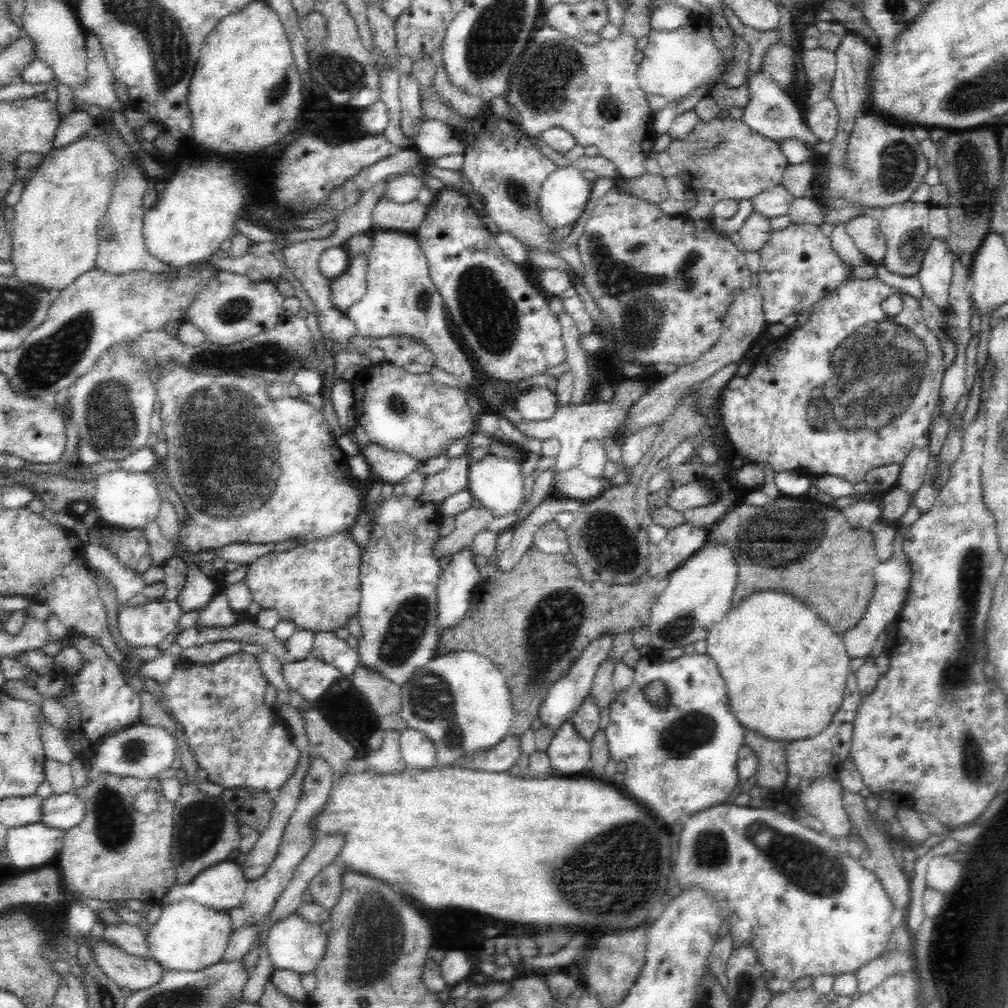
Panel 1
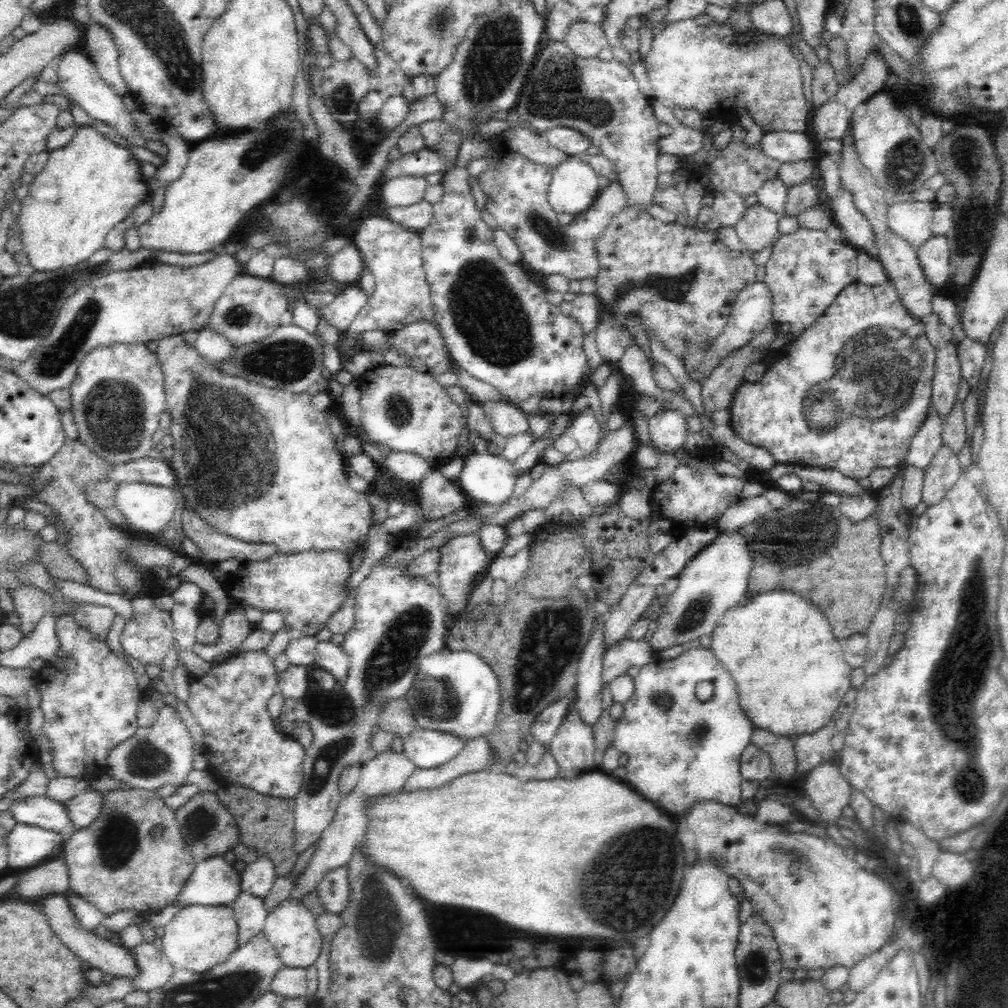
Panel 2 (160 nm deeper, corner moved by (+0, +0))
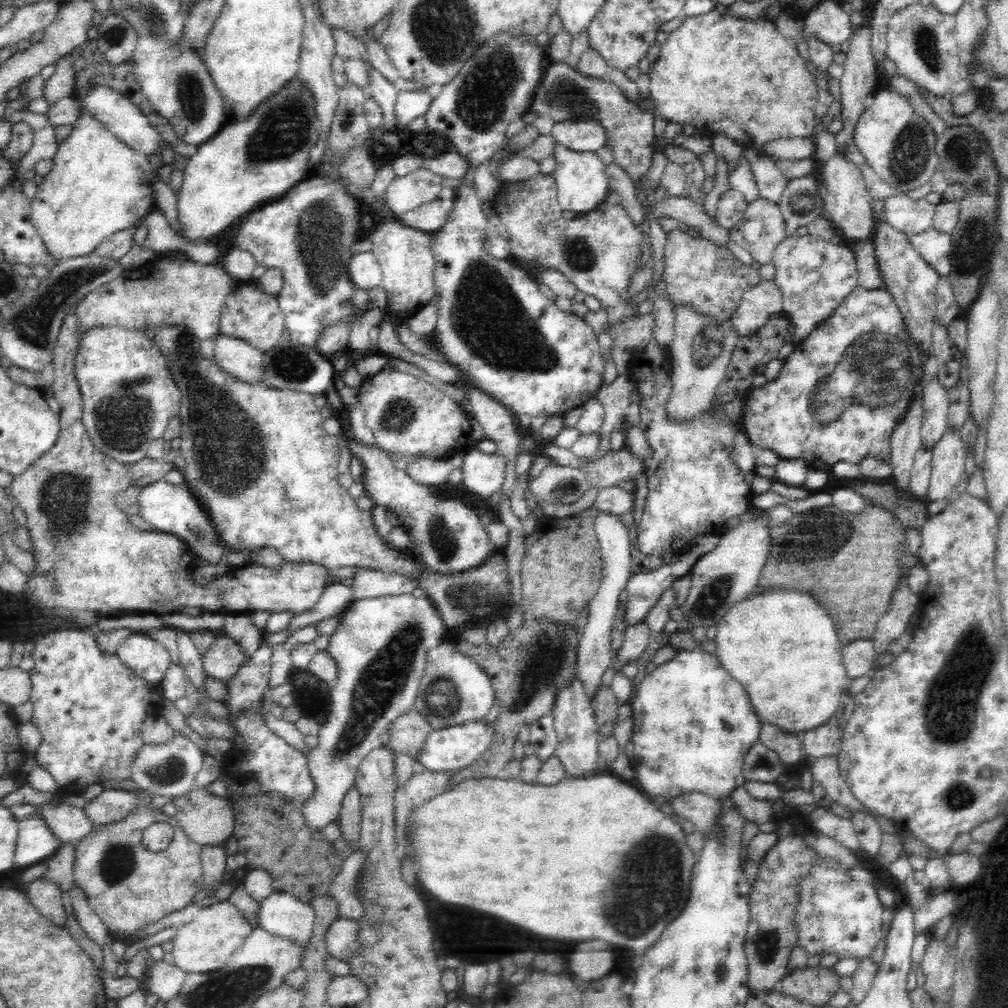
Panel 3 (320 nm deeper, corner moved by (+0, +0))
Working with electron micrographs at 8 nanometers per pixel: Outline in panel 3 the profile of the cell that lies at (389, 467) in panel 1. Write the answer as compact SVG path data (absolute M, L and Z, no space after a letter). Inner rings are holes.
M467 444L456 454L449 458L430 458L424 457L416 459L415 462L408 462L408 475L414 482L436 486L447 482L448 474L451 474L454 468L461 468L466 452L472 447Z

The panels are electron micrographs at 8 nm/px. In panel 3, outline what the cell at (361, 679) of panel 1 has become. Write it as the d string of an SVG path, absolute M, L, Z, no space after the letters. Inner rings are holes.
M410 708L406 714L401 714L390 723L389 747L407 754L416 760L426 738L434 728L415 708Z

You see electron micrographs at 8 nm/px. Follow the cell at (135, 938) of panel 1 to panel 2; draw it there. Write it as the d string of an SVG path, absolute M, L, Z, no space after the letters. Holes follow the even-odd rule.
M144 941L135 949L131 949L131 952L139 970L139 973L132 978L133 990L144 990L153 994L169 982L176 968L153 943L148 944Z

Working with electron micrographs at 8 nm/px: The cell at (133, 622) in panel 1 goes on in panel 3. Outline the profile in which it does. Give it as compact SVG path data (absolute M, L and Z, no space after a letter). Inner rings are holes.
M142 632L124 639L115 653L134 674L159 688L164 672L172 663L163 645Z

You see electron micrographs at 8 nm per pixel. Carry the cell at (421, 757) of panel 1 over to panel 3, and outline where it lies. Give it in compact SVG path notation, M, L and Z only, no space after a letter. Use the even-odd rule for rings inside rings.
M483 719L447 726L443 729L433 729L428 734L416 761L422 763L425 770L429 772L456 773L461 769L473 766L479 759L482 759L492 738L494 738L494 725L488 726Z

